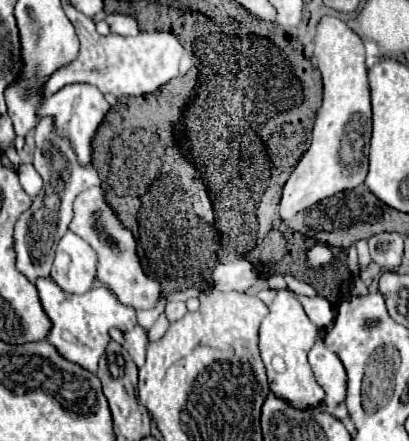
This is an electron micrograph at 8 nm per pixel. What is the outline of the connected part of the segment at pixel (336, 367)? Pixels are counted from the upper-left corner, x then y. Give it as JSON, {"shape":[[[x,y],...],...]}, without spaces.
{"shape":[[[318,338],[314,348],[308,354],[310,366],[314,370],[316,382],[326,392],[326,404],[338,406],[346,400],[346,370],[342,360],[324,346],[324,340]]]}

